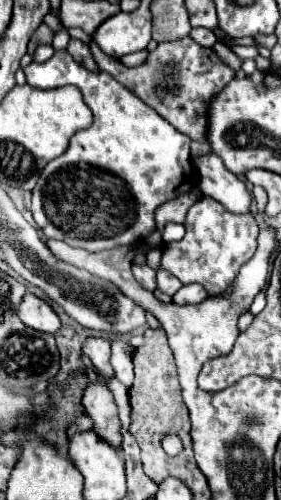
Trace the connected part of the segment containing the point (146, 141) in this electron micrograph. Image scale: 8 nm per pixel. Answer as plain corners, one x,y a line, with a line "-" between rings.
57,50
47,62
31,62
25,68
27,84
41,90
49,90
73,84
81,90
85,104
93,112
93,124
85,130
79,130
67,148
65,154
51,160
43,174
39,176
37,186
33,188
33,218
47,238
63,240
69,246
85,248
89,252
99,252
115,246
131,246
143,242
155,230
155,210
185,192
193,182
193,166
189,154
189,138
177,132
165,118
161,118
151,106
141,102
133,92
119,84
111,74
99,70
91,72
85,66
79,66
67,50

